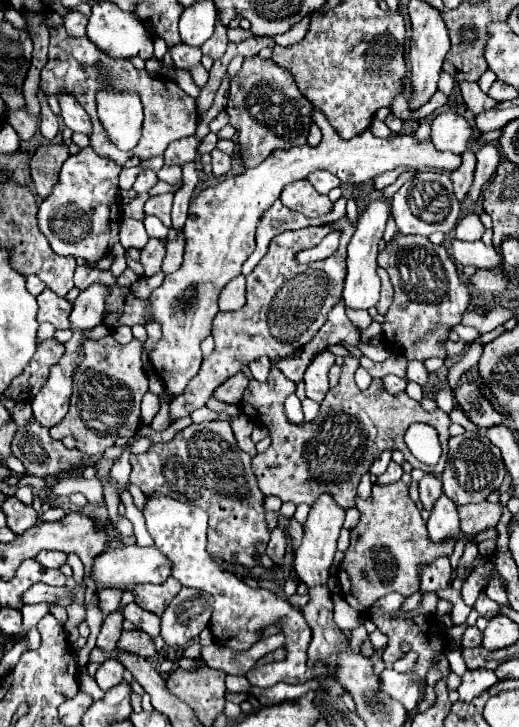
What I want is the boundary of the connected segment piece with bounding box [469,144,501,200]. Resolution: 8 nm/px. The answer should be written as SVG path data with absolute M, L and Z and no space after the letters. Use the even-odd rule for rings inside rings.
M485 144L477 150L477 168L475 168L475 180L473 180L473 188L469 192L471 200L479 200L483 192L483 186L489 182L491 174L497 170L501 162L501 152L495 144Z

